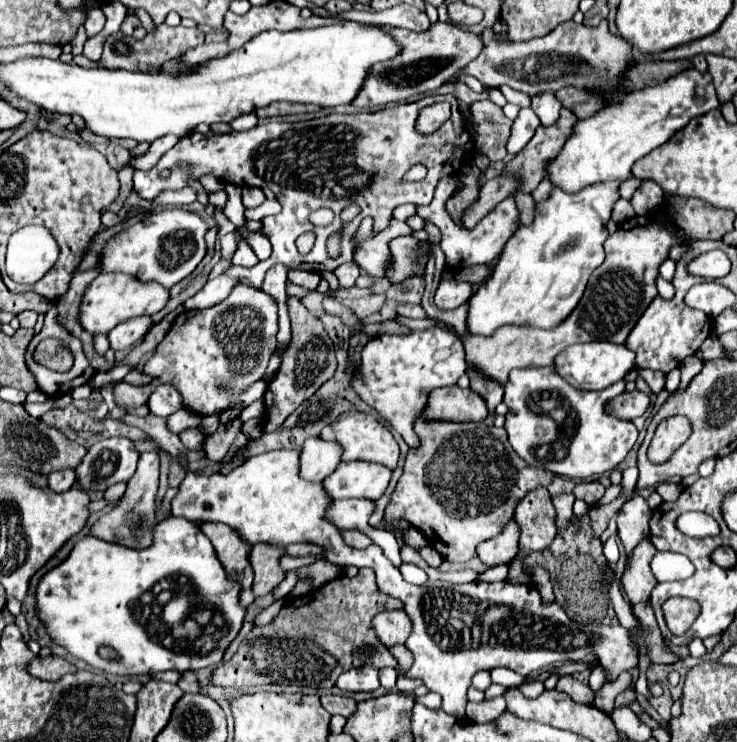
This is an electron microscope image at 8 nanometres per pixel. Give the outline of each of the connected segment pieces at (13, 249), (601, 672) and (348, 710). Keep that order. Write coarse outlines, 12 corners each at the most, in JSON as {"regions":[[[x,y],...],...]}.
{"regions":[[[25,226],[9,238],[7,274],[35,284],[59,247],[49,230]],[[601,664],[591,670],[589,686],[597,692],[607,684],[607,672]],[[321,696],[329,714],[349,718],[357,708],[351,696]]]}

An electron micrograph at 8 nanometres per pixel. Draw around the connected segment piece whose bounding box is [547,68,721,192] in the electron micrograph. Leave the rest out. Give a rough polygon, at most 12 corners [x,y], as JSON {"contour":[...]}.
{"contour":[[679,72],[579,120],[547,164],[567,192],[627,180],[639,158],[719,106]]}

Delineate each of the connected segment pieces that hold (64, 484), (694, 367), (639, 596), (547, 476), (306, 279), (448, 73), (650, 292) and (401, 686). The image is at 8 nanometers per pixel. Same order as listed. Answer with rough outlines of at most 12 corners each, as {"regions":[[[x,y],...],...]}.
{"regions":[[[57,470],[49,474],[49,486],[63,492],[77,482],[77,472]],[[687,356],[681,362],[679,390],[689,386],[691,376],[703,366],[697,356]],[[643,538],[625,566],[621,586],[631,604],[649,600],[655,546]],[[417,418],[385,520],[475,558],[551,472],[491,422]],[[289,270],[289,280],[317,290],[321,276],[315,270]],[[435,22],[389,26],[403,52],[375,66],[357,108],[437,90],[483,50],[481,34]],[[635,216],[605,242],[555,328],[469,334],[467,364],[505,384],[577,342],[623,344],[683,232]],[[371,568],[287,602],[247,634],[215,686],[329,692],[397,660],[373,616],[403,610]]]}

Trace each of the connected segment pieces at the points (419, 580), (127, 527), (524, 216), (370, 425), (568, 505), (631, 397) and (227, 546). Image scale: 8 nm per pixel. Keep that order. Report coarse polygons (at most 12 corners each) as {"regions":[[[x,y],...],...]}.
{"regions":[[[401,564],[403,578],[411,584],[425,584],[427,574],[415,564]],[[145,452],[91,536],[149,548],[159,454]],[[516,193],[520,226],[533,222],[535,204],[530,194]],[[345,412],[321,438],[343,446],[343,460],[391,470],[399,444],[371,414]],[[573,494],[553,498],[557,526],[565,528],[573,514]],[[641,390],[623,392],[607,412],[621,420],[643,416],[649,396]],[[203,522],[223,568],[249,588],[251,544],[227,524]]]}

